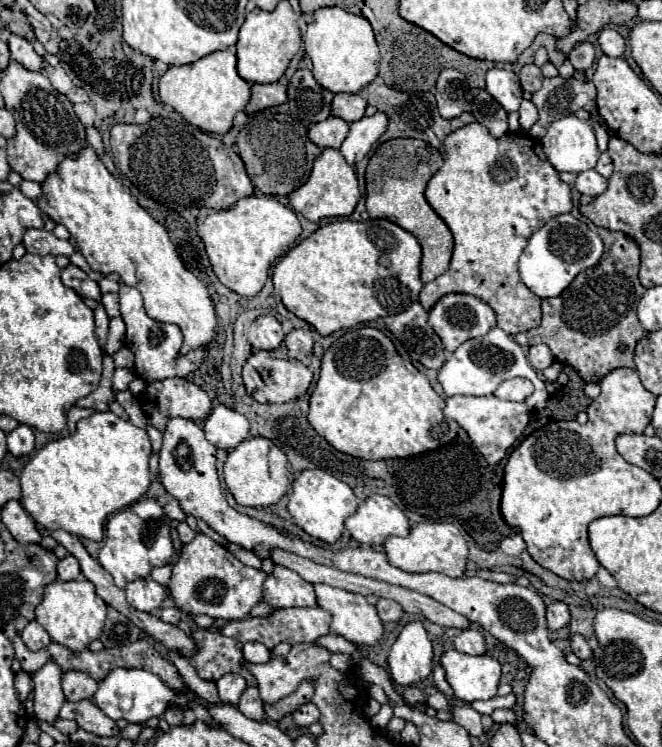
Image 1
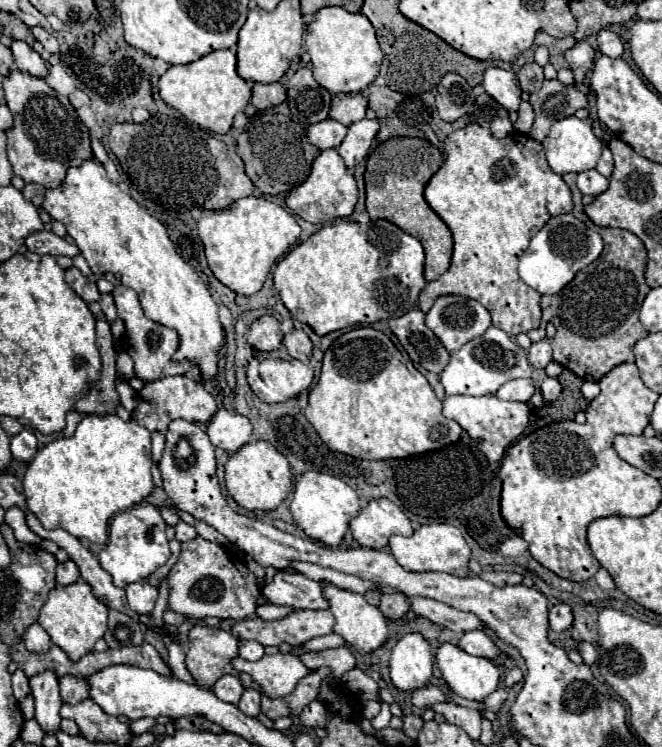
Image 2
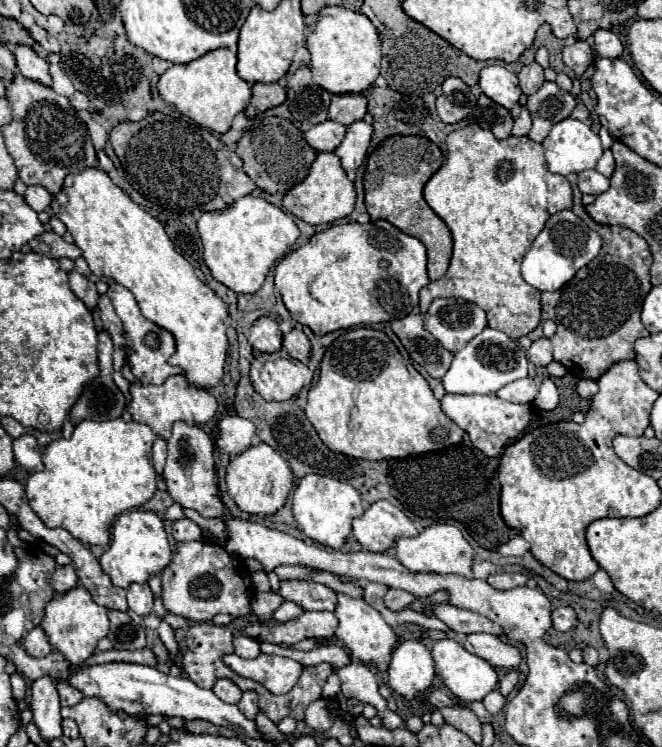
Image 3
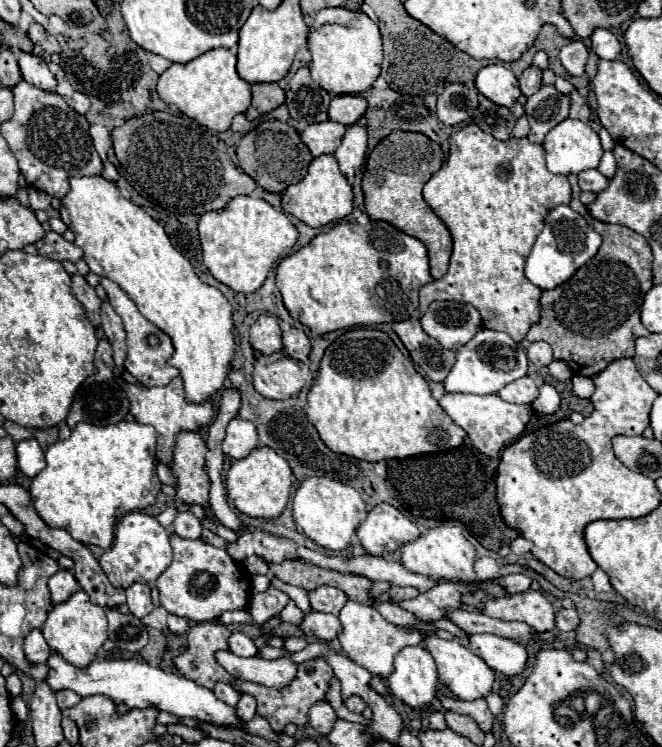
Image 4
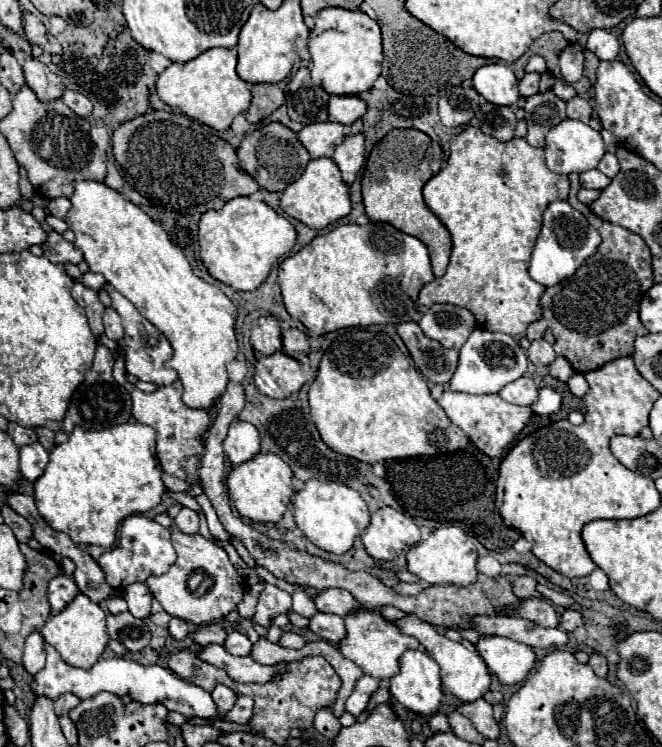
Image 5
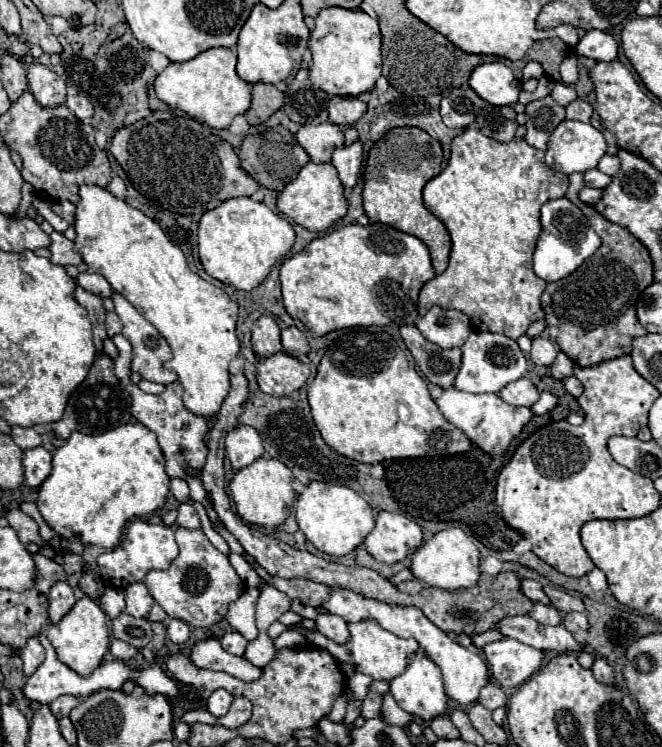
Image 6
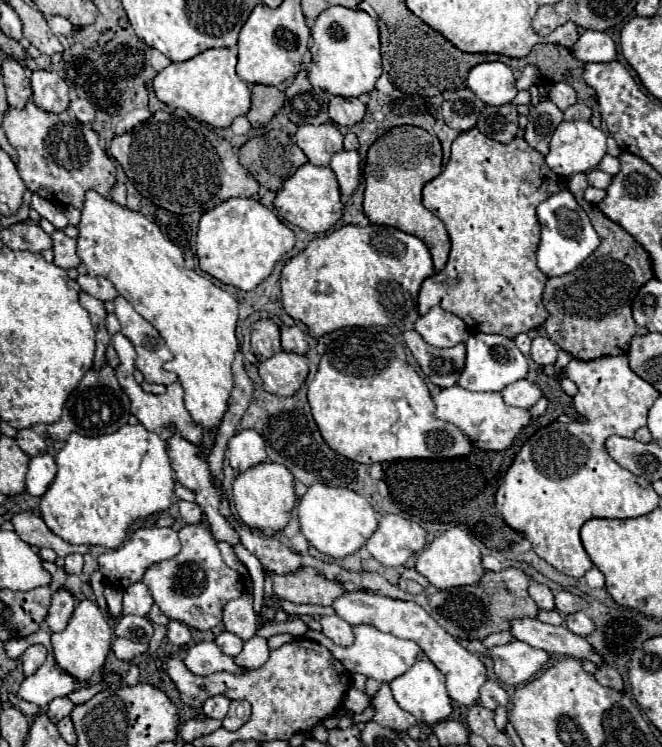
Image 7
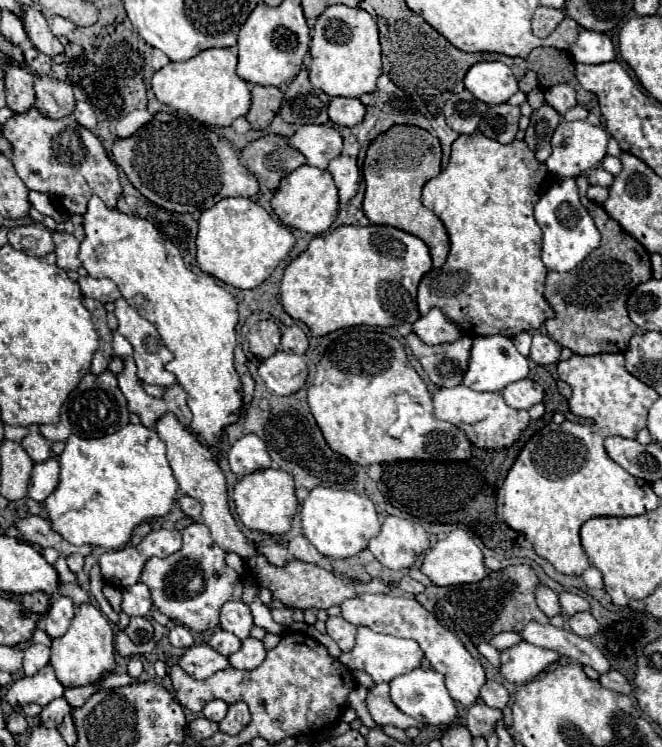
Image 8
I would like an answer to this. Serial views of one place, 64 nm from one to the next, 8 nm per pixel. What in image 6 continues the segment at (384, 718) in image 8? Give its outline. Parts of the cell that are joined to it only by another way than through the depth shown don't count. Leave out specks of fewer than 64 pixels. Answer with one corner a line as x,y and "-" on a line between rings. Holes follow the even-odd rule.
390,692
384,696
384,704
382,704
382,712
380,714
386,718
388,724
394,724
394,726
406,726
412,720
412,716
408,712
398,708
398,704
392,698

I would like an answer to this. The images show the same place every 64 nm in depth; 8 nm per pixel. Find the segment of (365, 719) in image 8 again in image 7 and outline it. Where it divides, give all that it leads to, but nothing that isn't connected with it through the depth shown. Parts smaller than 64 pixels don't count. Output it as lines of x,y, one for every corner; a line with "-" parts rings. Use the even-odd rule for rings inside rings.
350,688
344,696
344,706
346,710
352,710
352,712
362,712
366,706
368,706
368,698
362,690
356,690
356,688

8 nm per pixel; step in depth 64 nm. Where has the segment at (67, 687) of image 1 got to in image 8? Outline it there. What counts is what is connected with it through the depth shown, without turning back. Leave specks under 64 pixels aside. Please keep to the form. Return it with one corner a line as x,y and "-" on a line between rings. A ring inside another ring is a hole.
56,698
56,700
52,700
48,706
44,706
44,710
42,710
42,714
40,714
40,722
44,724
44,726
48,726
48,728
56,728
60,722
62,722
62,718
66,716
66,714
70,714
72,712
72,708
70,708
70,704
66,702
66,698

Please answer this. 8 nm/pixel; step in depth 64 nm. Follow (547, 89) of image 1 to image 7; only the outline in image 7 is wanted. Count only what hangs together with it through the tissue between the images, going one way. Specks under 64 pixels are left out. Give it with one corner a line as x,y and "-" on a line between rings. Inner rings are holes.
548,98
540,100
538,106
530,106
528,126
526,126
526,142
542,154
548,154
548,144
552,132
562,122
562,110

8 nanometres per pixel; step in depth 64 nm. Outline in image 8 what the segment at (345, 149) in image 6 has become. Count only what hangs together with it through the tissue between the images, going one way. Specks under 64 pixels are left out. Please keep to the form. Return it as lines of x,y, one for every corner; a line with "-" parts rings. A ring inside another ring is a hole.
336,156
328,170
332,172
334,176
334,182
336,182
336,188
338,188
338,196
340,196
340,202
346,204
358,190
358,184
360,184
360,170
358,170
358,164
356,164
356,158
352,156

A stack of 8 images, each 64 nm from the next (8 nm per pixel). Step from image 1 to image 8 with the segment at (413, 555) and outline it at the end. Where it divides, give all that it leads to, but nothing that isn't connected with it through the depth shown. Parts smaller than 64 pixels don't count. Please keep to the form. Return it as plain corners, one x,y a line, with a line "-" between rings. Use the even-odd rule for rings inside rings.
456,528
446,534
446,538
438,540
432,548
426,550
420,572
426,574
436,586
456,586
456,584
472,584
486,578
488,570
484,566
482,550
474,541
473,535
462,528

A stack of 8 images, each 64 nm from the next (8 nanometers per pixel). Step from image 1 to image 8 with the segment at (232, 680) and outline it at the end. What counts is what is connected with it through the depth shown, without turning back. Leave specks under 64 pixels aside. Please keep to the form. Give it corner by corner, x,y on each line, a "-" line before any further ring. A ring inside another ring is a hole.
210,700
204,706
202,716
206,716
208,720
214,720
214,722
220,722
226,716
226,710
228,710
228,704
224,700

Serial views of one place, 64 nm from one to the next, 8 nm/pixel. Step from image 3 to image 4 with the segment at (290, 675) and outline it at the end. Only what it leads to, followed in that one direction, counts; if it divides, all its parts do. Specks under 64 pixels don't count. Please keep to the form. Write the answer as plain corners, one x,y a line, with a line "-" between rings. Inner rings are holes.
220,650
216,652
216,660
224,666
226,672
240,680
250,680
256,684
264,684
268,688
286,688
298,674
298,666
290,658
266,660
262,656
240,658
232,652

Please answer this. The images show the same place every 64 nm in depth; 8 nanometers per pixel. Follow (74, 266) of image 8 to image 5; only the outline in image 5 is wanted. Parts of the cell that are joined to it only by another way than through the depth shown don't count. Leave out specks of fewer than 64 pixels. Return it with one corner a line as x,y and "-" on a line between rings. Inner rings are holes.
50,232
46,242
40,244
44,256
50,260
50,262
72,262
72,264
78,264
82,260
82,250
76,248
72,242
64,240
58,232

